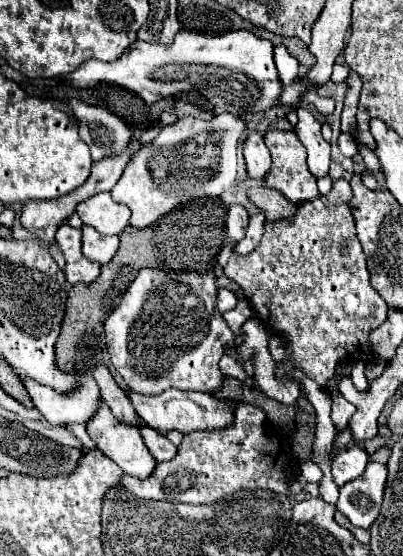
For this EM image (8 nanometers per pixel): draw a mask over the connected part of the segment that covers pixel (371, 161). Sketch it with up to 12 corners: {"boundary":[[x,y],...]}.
{"boundary":[[358,147],[365,165],[374,173],[382,172],[378,158],[366,147]]}

